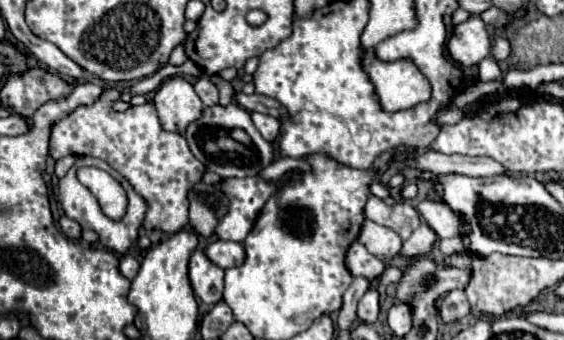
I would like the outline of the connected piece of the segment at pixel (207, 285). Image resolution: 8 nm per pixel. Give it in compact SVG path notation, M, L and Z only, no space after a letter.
M195 250L191 260L189 260L189 280L193 278L193 290L195 294L205 302L205 304L217 304L223 298L223 276L225 272L221 268L217 268L203 250Z

